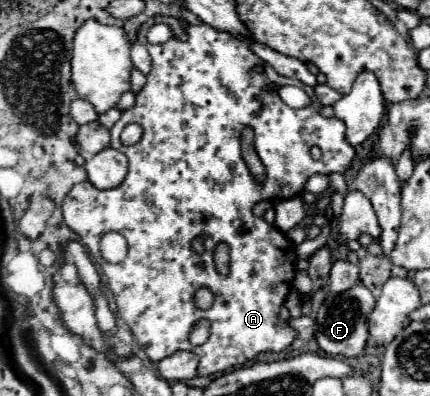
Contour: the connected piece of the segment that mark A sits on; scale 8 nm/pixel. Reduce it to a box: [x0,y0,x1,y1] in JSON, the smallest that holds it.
[62,16,354,376]

